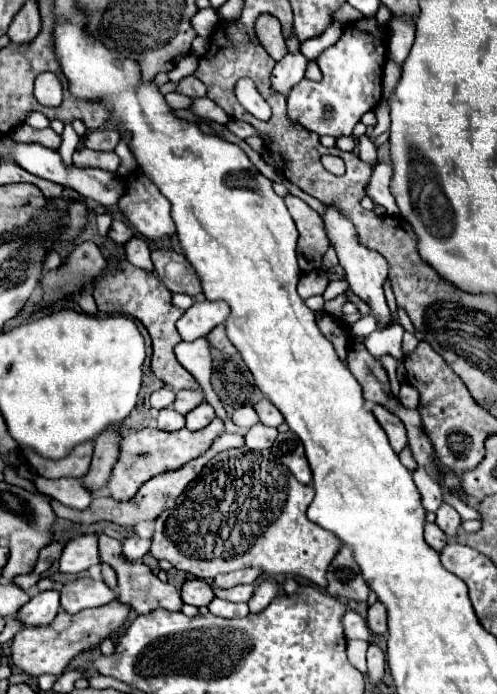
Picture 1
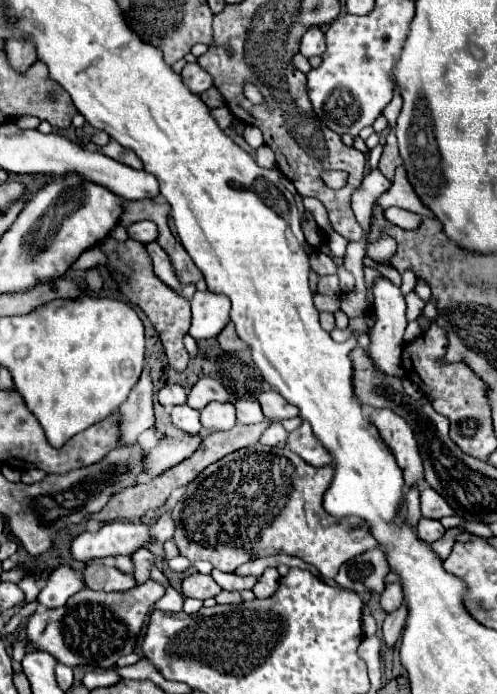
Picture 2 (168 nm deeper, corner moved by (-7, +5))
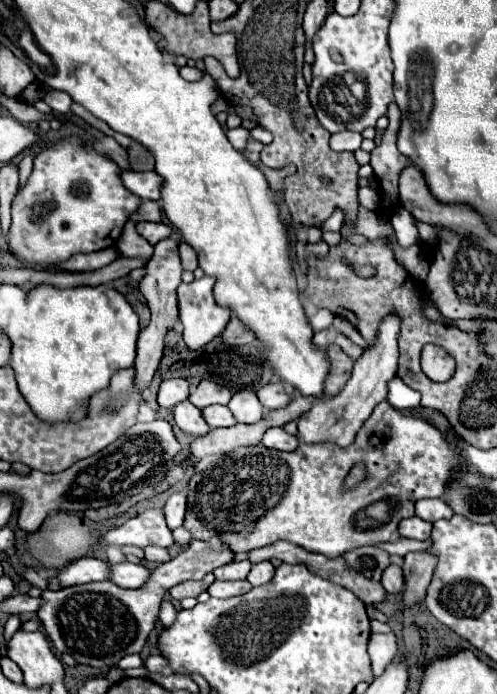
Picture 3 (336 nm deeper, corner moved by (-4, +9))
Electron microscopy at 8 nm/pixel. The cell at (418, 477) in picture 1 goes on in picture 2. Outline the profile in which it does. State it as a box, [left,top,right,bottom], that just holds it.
[420,485,454,519]

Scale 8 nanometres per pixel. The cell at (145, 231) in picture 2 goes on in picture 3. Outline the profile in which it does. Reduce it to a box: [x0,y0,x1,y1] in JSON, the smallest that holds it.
[137,221,171,245]

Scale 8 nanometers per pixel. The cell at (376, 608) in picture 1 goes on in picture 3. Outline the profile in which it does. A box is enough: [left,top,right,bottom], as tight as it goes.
[381,565,403,593]

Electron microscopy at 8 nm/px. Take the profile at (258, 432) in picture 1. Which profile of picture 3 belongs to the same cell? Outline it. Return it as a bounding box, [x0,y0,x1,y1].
[261,427,299,451]

